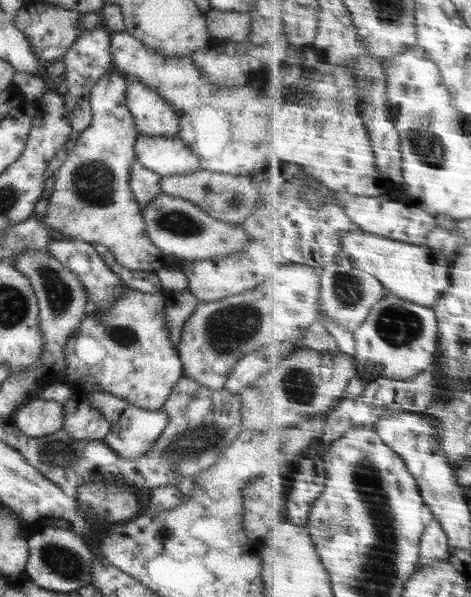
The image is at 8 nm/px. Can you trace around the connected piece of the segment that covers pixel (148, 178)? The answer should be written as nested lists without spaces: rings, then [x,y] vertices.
[[[135,160],[131,166],[131,191],[133,191],[135,200],[142,208],[145,208],[149,202],[153,202],[161,194],[161,185],[159,180],[162,176],[145,168],[139,161]]]

